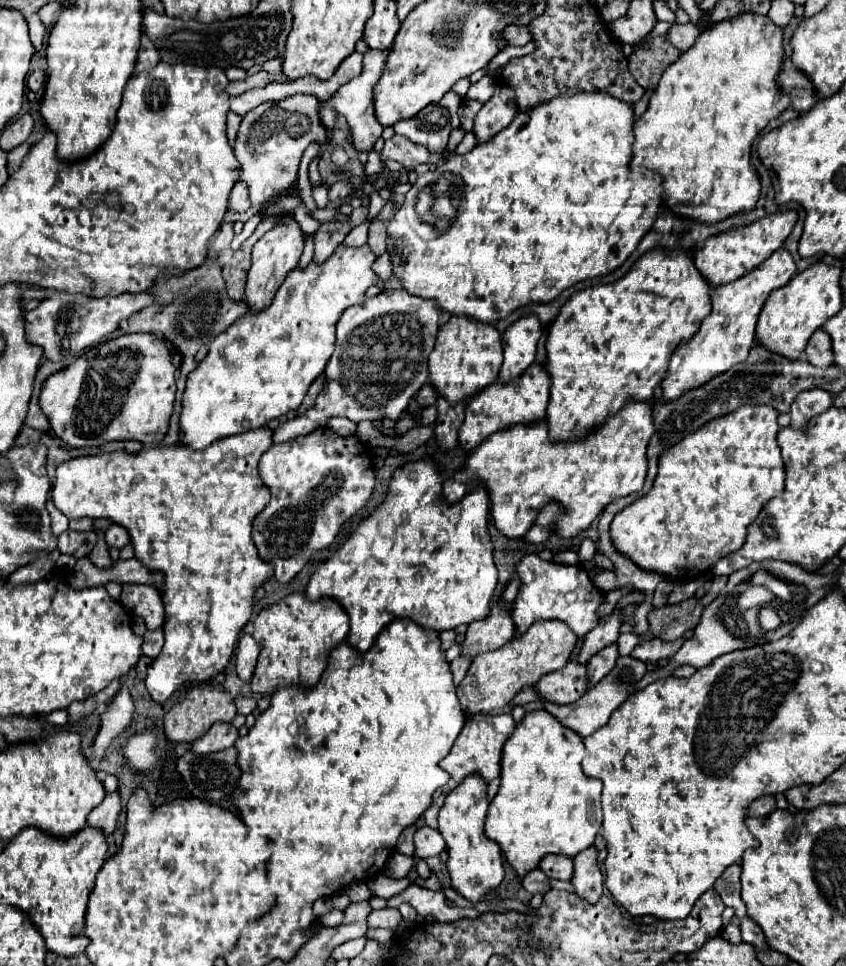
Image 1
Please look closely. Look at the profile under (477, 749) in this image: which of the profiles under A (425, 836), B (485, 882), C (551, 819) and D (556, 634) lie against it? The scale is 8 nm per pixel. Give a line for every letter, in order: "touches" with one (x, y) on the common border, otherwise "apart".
A: apart
B: touches (474, 774)
C: touches (502, 750)
D: touches (478, 712)

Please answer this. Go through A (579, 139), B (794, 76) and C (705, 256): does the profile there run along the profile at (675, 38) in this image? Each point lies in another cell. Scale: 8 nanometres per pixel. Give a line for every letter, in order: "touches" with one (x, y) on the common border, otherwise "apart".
A: apart
B: apart
C: apart

